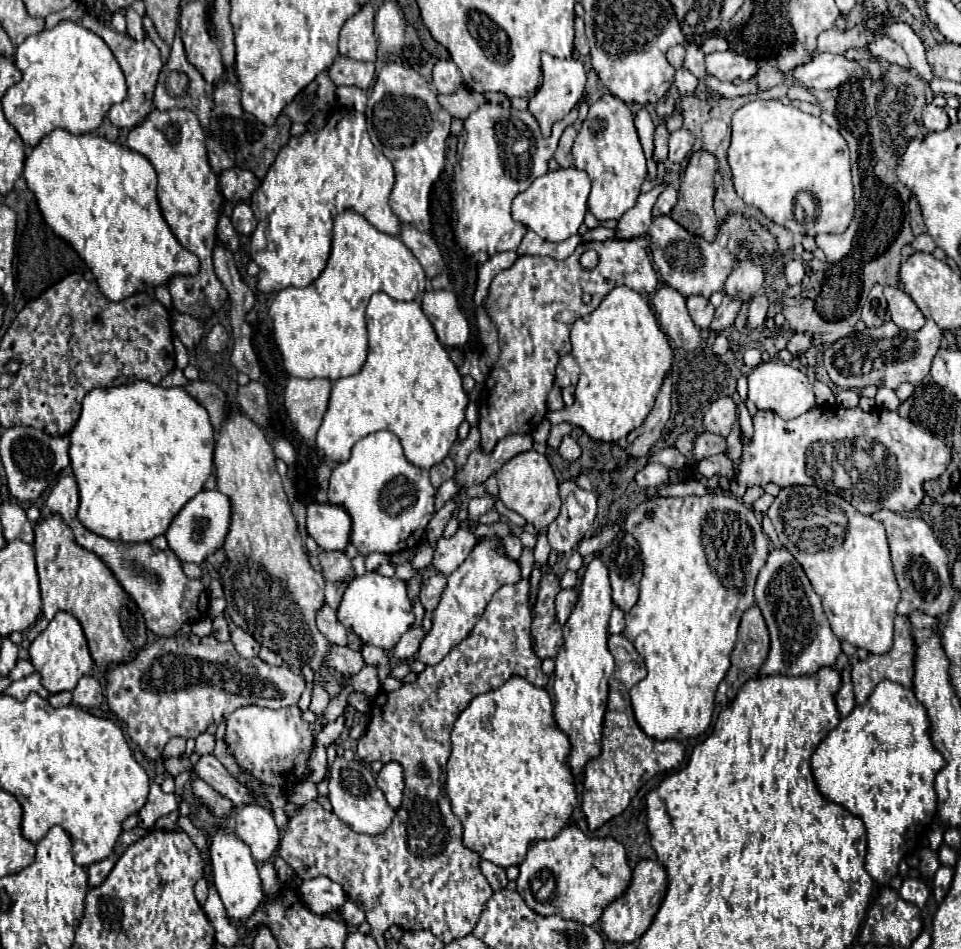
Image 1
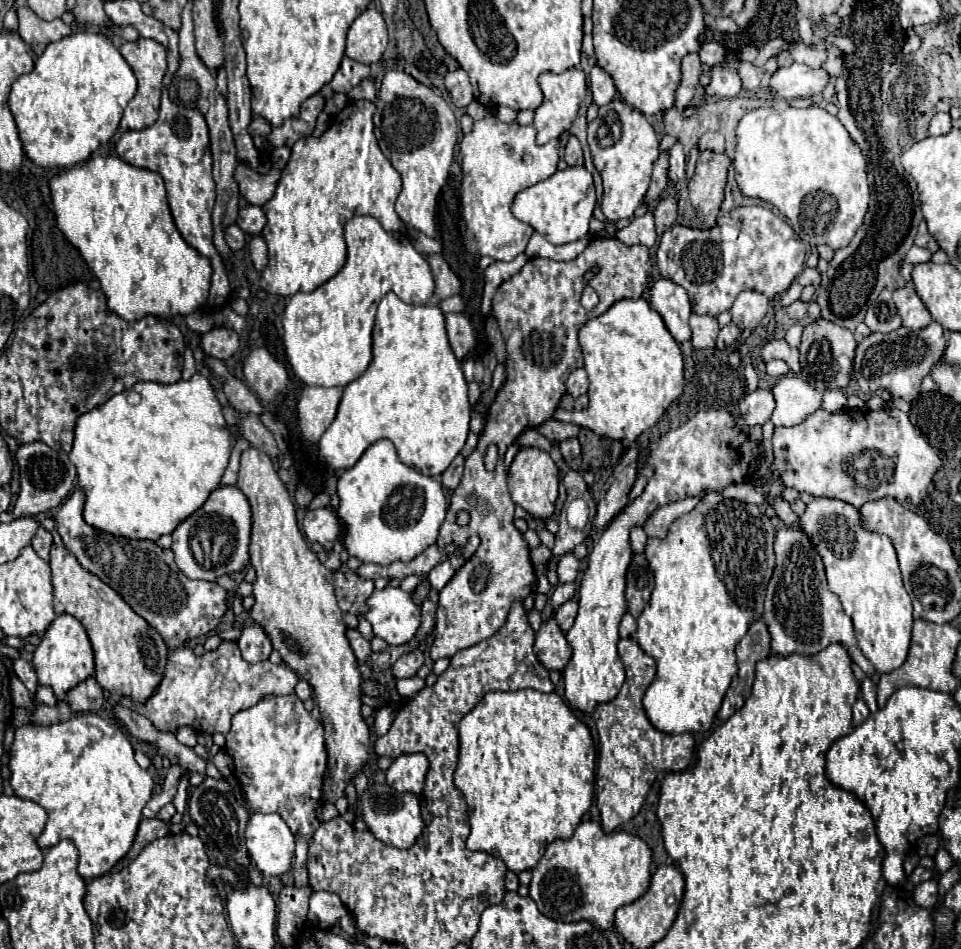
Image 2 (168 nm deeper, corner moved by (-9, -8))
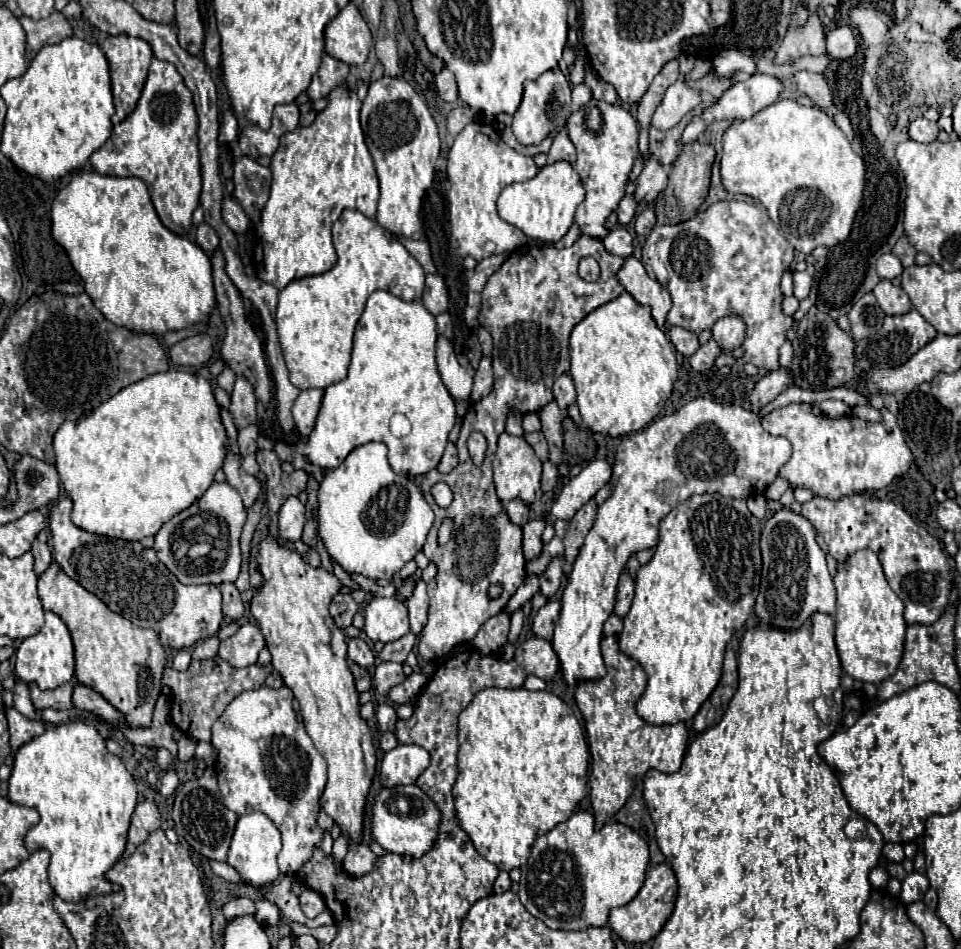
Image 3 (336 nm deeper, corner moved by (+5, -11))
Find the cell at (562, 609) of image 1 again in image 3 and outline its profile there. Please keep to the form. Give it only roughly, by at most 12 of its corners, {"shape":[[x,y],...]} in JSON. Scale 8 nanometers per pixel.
{"shape":[[548,600],[532,622],[534,634],[552,640],[560,602]]}

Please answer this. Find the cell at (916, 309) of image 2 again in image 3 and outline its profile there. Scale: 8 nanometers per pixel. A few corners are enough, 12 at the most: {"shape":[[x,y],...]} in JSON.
{"shape":[[890,280],[874,288],[880,308],[888,316],[912,310],[910,298]]}

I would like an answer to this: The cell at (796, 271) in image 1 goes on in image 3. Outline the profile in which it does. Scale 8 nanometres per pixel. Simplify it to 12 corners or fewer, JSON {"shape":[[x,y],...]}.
{"shape":[[794,272],[794,296],[804,300],[810,294],[812,276]]}

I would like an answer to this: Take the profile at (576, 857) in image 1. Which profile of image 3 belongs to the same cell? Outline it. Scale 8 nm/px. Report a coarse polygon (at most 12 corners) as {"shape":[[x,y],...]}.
{"shape":[[576,812],[536,838],[520,902],[554,930],[606,926],[646,842]]}

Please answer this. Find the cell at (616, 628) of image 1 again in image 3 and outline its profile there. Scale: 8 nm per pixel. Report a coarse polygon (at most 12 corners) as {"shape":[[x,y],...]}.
{"shape":[[612,614],[604,622],[604,636],[622,632],[622,618]]}

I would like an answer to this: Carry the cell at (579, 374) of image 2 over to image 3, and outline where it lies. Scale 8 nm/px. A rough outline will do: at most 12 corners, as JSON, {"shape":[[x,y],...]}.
{"shape":[[570,374],[554,382],[554,400],[568,408],[576,400]]}

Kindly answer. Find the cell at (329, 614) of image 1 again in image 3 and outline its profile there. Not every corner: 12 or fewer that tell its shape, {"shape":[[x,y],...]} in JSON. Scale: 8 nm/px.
{"shape":[[362,638],[348,640],[348,658],[370,668],[374,654]]}

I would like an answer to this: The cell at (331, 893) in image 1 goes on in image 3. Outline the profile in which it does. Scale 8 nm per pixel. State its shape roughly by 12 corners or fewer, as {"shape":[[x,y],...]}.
{"shape":[[306,888],[300,894],[300,908],[308,918],[326,910],[324,898]]}

